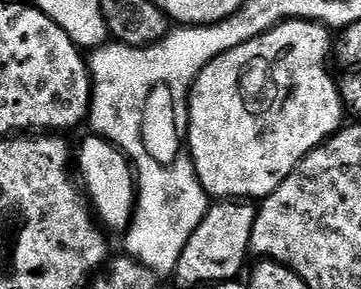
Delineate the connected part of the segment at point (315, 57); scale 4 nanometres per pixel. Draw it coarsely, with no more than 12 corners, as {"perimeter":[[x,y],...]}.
{"perimeter":[[283,21],[204,67],[207,194],[269,199],[343,128],[336,41]]}

